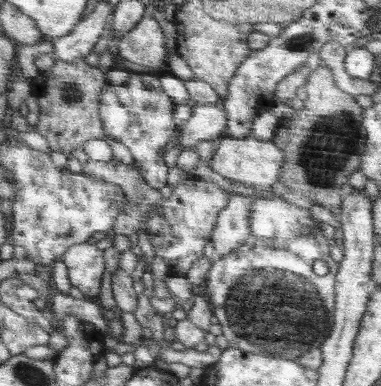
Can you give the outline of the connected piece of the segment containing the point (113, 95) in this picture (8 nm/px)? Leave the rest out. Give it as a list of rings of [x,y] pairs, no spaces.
[[[137,73],[127,84],[110,84],[101,95],[101,114],[109,136],[126,145],[151,187],[161,190],[168,186],[169,164],[161,149],[177,136],[181,124],[175,122],[176,102],[165,92],[162,75]]]

